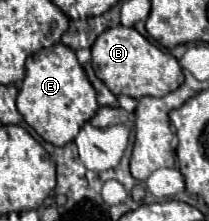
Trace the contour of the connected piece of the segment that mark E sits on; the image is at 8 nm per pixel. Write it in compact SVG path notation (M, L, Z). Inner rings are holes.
M57 43L27 57L27 75L17 95L17 109L47 143L67 145L77 137L85 121L95 117L99 103L93 85L75 57L75 51Z

